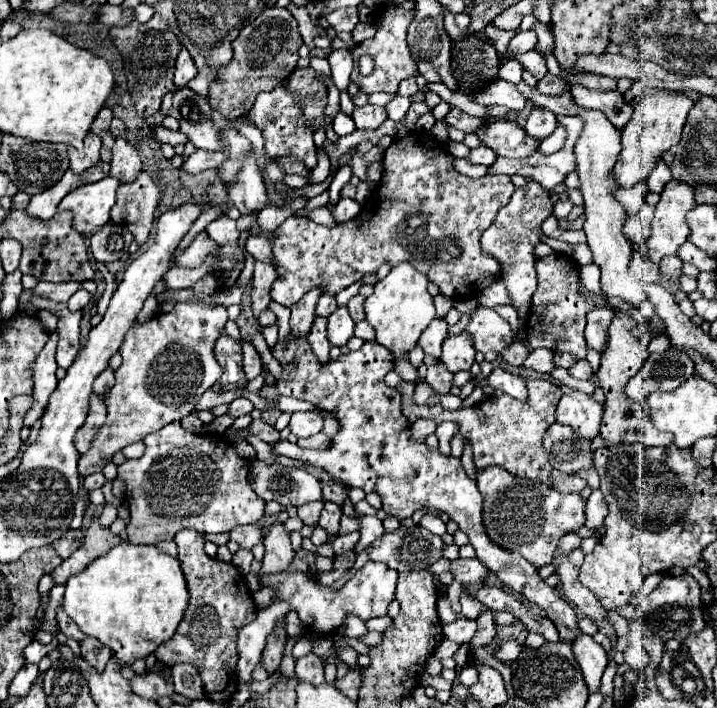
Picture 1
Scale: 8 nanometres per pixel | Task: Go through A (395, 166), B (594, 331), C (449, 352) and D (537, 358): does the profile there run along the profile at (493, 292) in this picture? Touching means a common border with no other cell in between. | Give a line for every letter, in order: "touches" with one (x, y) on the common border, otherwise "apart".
A: touches (489, 285)
B: apart
C: apart
D: apart

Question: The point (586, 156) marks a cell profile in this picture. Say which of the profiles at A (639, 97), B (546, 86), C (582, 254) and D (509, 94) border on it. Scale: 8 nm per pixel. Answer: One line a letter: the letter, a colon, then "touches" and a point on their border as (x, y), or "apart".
A: touches (617, 158)
B: touches (550, 94)
C: touches (591, 252)
D: touches (521, 92)

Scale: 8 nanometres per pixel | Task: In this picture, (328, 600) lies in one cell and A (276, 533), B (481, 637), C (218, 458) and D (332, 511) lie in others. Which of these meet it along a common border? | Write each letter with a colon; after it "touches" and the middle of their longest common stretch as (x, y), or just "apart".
A: touches (274, 572)
B: apart
C: apart
D: apart

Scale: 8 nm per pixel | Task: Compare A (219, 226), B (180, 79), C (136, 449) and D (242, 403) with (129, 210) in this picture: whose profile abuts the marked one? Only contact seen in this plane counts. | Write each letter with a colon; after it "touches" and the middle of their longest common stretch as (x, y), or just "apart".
A: apart
B: apart
C: apart
D: apart

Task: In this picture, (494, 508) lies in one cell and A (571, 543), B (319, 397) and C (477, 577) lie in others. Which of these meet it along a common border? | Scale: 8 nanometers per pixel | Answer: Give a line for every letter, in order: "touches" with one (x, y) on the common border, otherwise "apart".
A: touches (562, 536)
B: touches (492, 538)
C: apart

